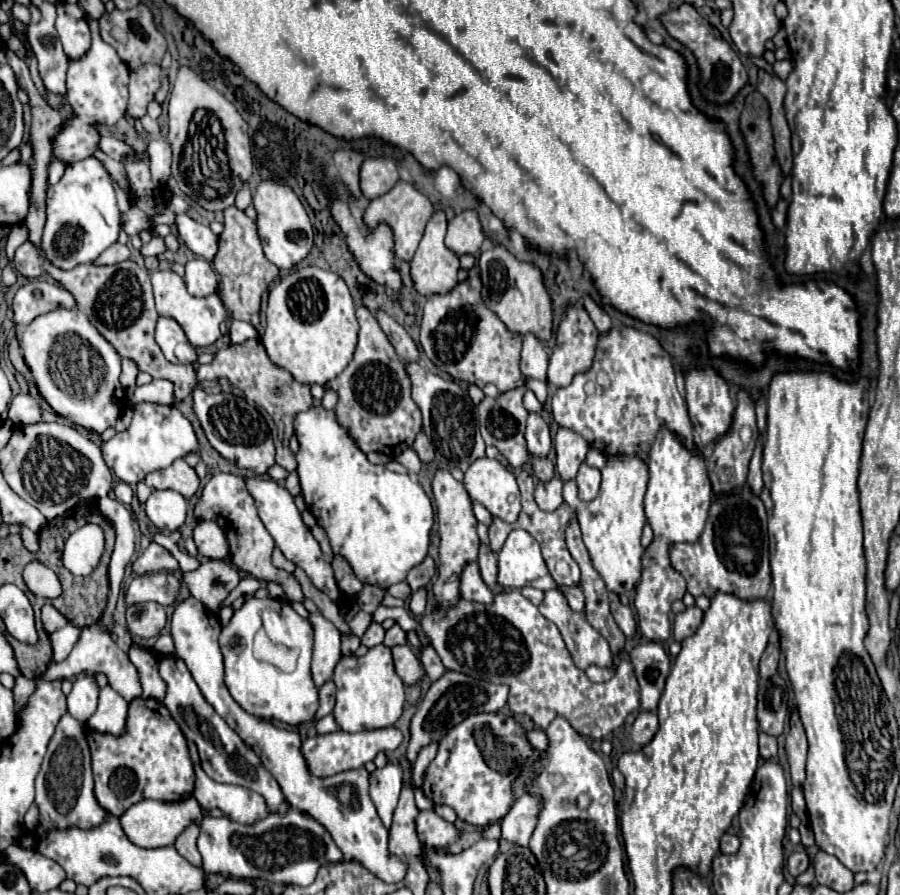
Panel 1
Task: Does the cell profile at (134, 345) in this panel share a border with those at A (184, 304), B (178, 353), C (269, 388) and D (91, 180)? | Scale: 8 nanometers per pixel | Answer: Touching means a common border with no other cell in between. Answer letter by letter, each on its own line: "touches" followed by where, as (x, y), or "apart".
A: touches (153, 296)
B: touches (161, 349)
C: touches (195, 377)
D: touches (66, 269)

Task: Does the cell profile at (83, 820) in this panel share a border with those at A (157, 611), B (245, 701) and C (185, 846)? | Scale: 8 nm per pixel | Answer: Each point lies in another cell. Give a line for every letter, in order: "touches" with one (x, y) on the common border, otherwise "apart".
A: apart
B: apart
C: apart

